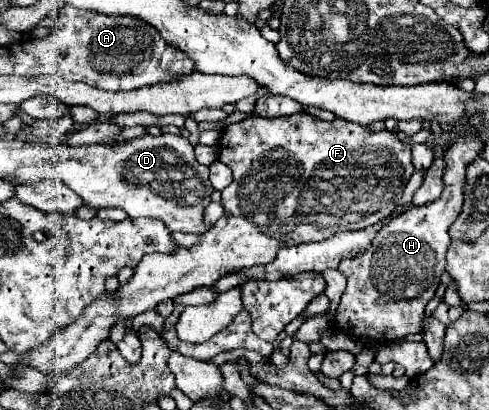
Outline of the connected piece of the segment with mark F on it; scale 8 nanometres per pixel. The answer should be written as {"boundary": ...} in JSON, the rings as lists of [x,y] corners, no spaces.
{"boundary":[[[306,112],[277,118],[251,116],[227,126],[219,142],[219,160],[233,170],[233,182],[223,190],[221,202],[225,206],[225,216],[217,220],[215,228],[201,234],[197,244],[191,248],[177,248],[173,254],[147,254],[127,284],[121,284],[117,292],[107,292],[105,298],[89,304],[77,322],[53,334],[53,338],[43,342],[41,348],[25,352],[23,366],[35,368],[43,374],[67,374],[109,338],[109,330],[119,320],[125,322],[135,318],[137,314],[155,308],[159,302],[173,300],[175,296],[199,286],[213,286],[221,276],[235,274],[237,270],[265,266],[277,258],[281,246],[325,240],[341,230],[367,228],[393,212],[415,170],[411,162],[411,146],[405,146],[395,132],[387,128],[373,132],[369,126],[349,124],[339,118],[323,121]]]}

